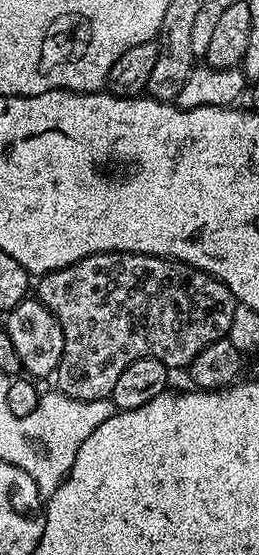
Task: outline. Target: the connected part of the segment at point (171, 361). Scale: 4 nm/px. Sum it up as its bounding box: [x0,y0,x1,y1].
[36,252,239,400]

